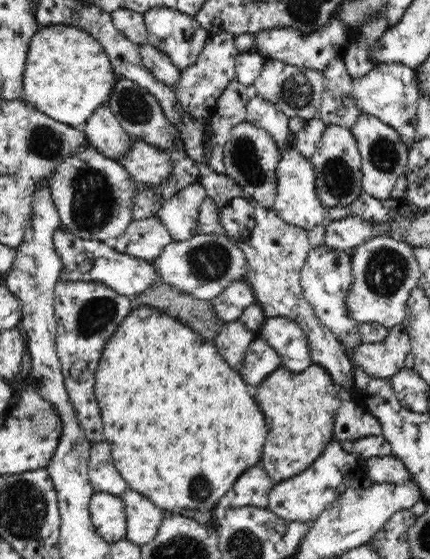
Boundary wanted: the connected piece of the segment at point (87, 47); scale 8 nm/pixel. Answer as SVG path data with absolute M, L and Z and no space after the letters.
M51 24L31 37L21 100L53 120L81 129L99 106L109 103L119 78L96 38L79 26Z

